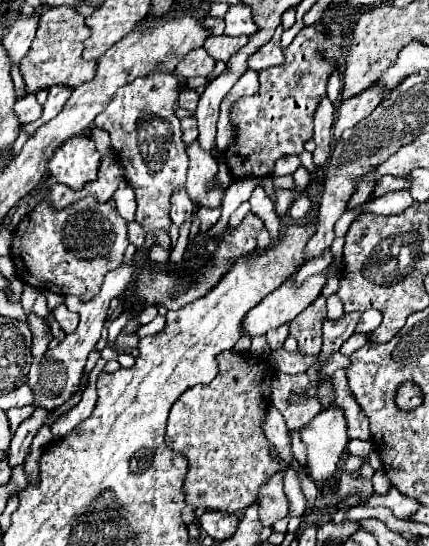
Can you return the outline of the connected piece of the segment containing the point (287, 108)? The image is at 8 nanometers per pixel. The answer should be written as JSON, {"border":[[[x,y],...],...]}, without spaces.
{"border":[[[318,22],[304,26],[294,42],[284,50],[284,64],[260,72],[260,90],[236,102],[230,122],[236,126],[234,144],[226,150],[226,164],[234,178],[270,176],[274,160],[300,154],[304,142],[312,140],[312,114],[326,96],[326,84],[338,62],[348,54],[348,36],[338,22]]]}

